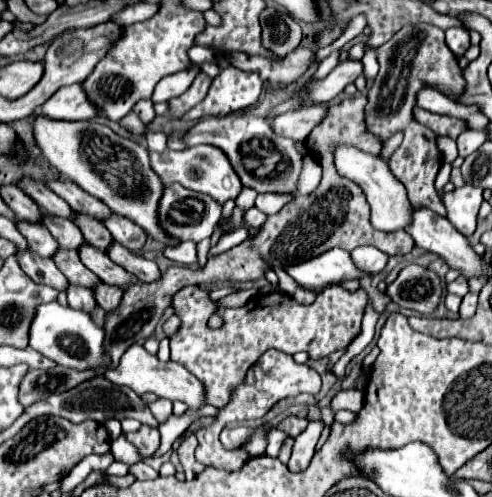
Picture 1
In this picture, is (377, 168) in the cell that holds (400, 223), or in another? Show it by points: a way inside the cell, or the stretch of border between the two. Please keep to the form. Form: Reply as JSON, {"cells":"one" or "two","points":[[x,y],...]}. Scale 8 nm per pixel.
{"cells":"one","points":[[393,196]]}

